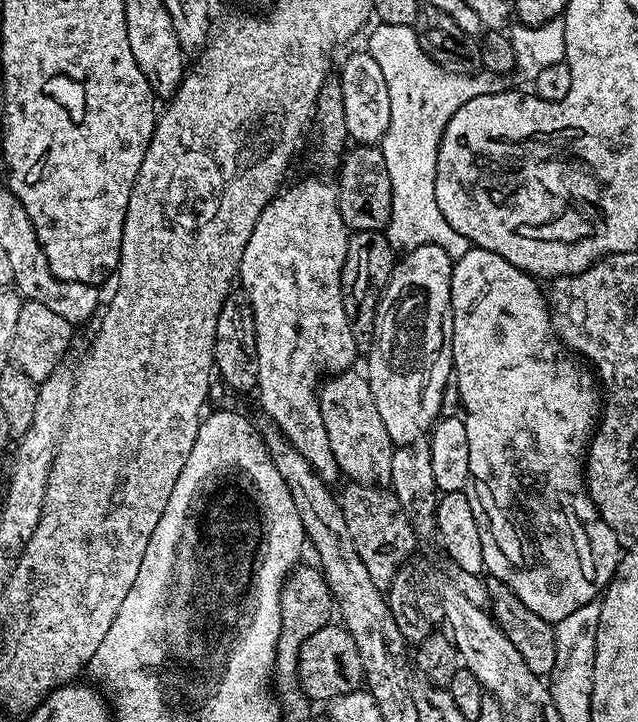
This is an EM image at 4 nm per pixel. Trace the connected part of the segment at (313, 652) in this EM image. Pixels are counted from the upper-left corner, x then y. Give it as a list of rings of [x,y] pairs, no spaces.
[[[329,622],[315,631],[301,644],[296,679],[299,681],[299,691],[304,692],[312,702],[330,702],[335,696],[357,691],[364,684],[364,667],[354,638],[350,638],[348,631],[336,622]]]

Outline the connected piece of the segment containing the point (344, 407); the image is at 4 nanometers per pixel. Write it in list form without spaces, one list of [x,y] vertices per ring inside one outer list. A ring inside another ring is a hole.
[[[356,370],[332,374],[319,385],[318,395],[322,422],[326,426],[326,438],[330,438],[330,450],[334,450],[336,465],[341,473],[354,484],[374,484],[384,486],[391,478],[391,458],[394,445],[390,434],[386,434],[386,426],[378,414],[378,406],[374,406],[374,394],[370,394],[370,386],[363,375]]]

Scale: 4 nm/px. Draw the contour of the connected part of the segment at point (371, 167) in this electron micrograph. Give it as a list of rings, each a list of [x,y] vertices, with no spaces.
[[[352,146],[345,151],[338,169],[338,199],[344,225],[352,232],[370,230],[384,232],[392,213],[390,174],[386,174],[386,158],[376,146]]]

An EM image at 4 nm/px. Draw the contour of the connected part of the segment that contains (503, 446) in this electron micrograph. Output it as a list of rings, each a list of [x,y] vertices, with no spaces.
[[[472,246],[466,254],[462,254],[462,258],[454,261],[452,266],[452,366],[454,381],[460,391],[460,406],[469,443],[468,500],[472,503],[474,518],[478,522],[478,538],[482,538],[482,558],[487,575],[506,582],[506,586],[510,586],[510,590],[514,590],[514,594],[518,594],[518,598],[522,598],[522,602],[526,602],[526,606],[530,606],[530,610],[534,610],[538,618],[547,620],[554,626],[562,618],[566,618],[566,614],[574,614],[574,610],[578,610],[586,602],[597,599],[602,590],[608,587],[609,580],[616,574],[616,565],[620,563],[622,541],[614,534],[614,530],[610,530],[610,526],[606,526],[594,502],[589,498],[586,487],[586,457],[598,427],[598,421],[602,416],[602,392],[598,387],[597,377],[590,371],[587,363],[574,358],[573,353],[558,339],[552,327],[545,293],[542,288],[540,292],[536,284],[539,283],[527,272],[506,262],[506,258],[490,250]]]

